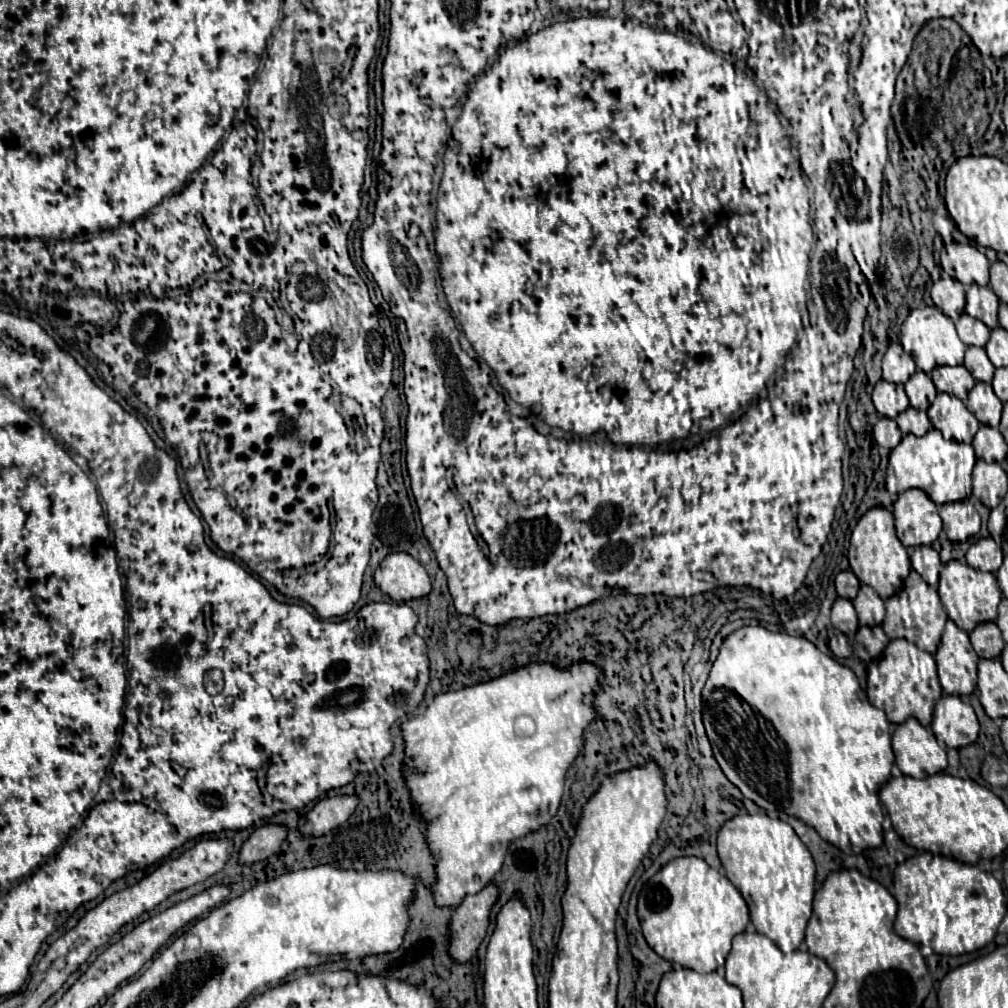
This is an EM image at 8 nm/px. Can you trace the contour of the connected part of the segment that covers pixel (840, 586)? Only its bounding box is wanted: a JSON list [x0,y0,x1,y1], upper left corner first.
[834,570,860,600]

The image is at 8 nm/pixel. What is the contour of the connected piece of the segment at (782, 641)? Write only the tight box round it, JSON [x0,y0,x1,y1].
[702,626,894,854]

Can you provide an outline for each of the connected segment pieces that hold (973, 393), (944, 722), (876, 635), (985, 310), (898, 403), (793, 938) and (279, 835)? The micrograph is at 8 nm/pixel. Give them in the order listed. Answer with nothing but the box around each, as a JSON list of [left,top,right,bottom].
[[966,382,1002,428],[932,694,980,748],[854,626,888,662],[966,284,998,328],[872,380,910,418],[718,814,814,954],[238,824,286,864]]

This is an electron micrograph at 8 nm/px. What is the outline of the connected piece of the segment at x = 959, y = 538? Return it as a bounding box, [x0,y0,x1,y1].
[940,498,980,542]

